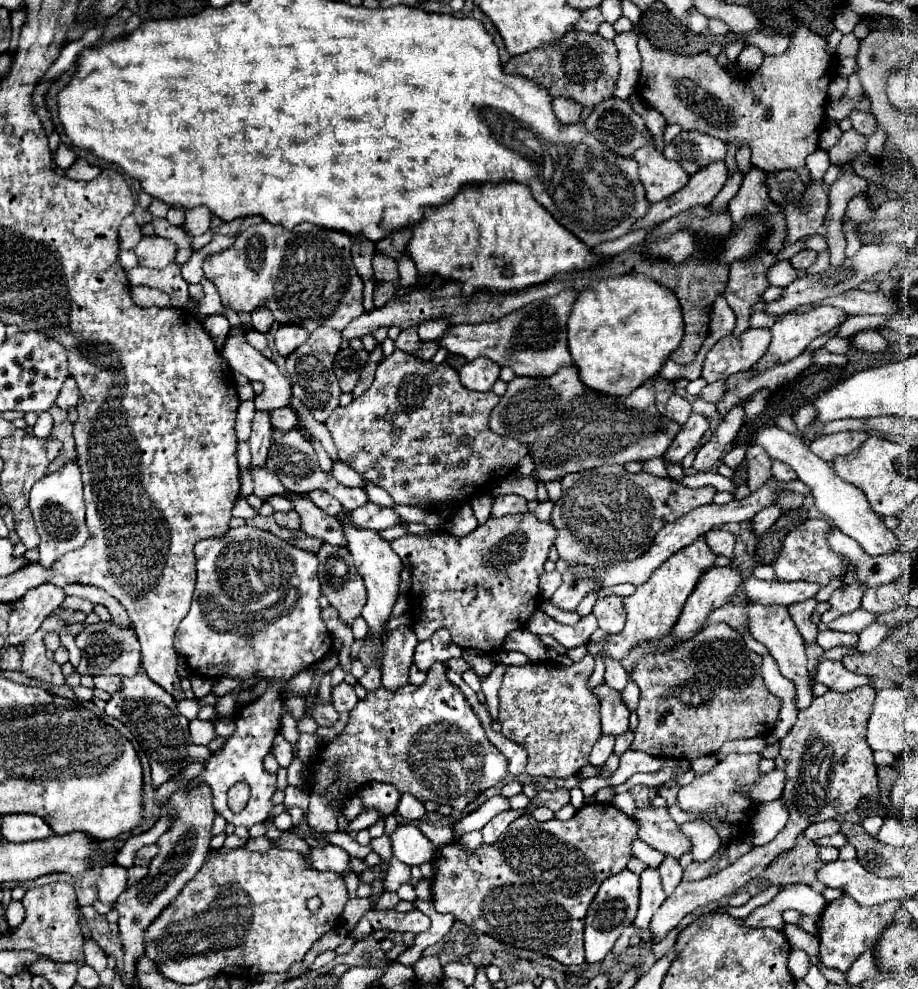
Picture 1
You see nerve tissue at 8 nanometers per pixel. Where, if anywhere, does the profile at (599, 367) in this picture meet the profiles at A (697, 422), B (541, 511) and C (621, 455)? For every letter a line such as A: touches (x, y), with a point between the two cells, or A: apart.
A: apart
B: apart
C: touches (604, 392)

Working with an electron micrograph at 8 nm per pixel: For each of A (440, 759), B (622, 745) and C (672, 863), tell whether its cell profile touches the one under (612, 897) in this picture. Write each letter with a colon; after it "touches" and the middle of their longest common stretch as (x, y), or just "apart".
A: apart
B: apart
C: apart

